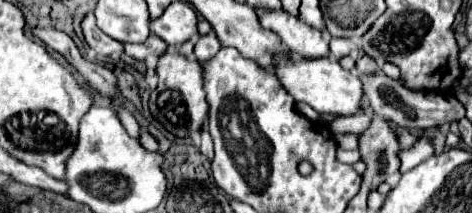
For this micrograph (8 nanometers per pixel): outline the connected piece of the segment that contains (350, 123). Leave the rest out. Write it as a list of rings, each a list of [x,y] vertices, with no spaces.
[[[351,114],[351,116],[341,116],[331,122],[331,130],[337,132],[363,132],[371,126],[371,116],[365,114]]]

